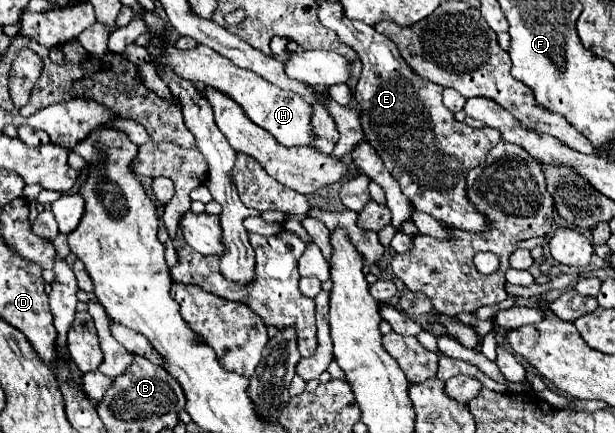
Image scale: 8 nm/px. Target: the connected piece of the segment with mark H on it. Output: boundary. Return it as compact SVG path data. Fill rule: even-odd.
M164 38L158 42L158 54L150 56L150 62L168 66L176 74L180 74L180 78L184 78L184 80L190 80L194 84L202 82L208 88L220 90L222 94L232 98L236 104L240 104L240 108L246 112L246 116L260 128L268 130L280 144L284 144L284 146L312 144L312 138L314 138L312 126L310 126L312 108L308 106L308 102L304 102L304 98L298 98L298 94L286 92L286 90L266 82L264 78L260 78L258 74L254 74L250 70L238 68L230 60L222 58L218 52L212 52L208 46L196 46L194 50L180 50L180 48L176 48L176 42Z

